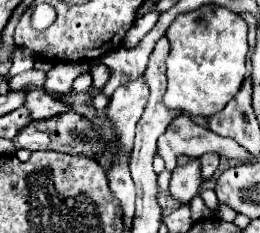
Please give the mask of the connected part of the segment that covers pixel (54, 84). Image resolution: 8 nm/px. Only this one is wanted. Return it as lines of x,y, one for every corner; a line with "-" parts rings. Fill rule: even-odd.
58,62
48,72
44,88
52,94
70,94
74,78
82,72
88,72
88,68
90,66
86,62

